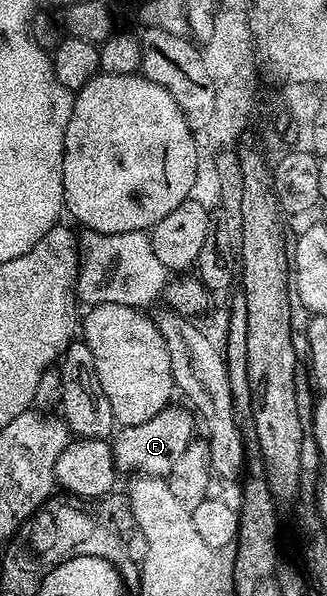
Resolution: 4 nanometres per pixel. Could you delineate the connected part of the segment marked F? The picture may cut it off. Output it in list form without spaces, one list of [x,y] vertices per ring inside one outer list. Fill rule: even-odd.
[[[188,406],[164,407],[151,421],[143,421],[143,425],[134,427],[121,427],[112,436],[113,462],[122,472],[144,473],[158,477],[168,476],[171,465],[179,461],[179,457],[194,442],[193,427],[195,431],[195,415]],[[186,407],[186,408],[185,408]]]

